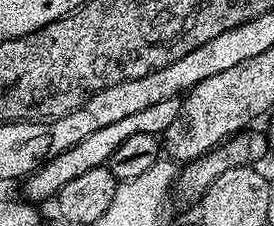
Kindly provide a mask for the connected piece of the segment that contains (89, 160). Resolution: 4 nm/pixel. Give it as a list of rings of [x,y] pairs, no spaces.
[[[180,96],[162,98],[162,102],[154,102],[154,106],[145,106],[138,114],[129,114],[119,122],[110,122],[110,126],[102,126],[102,130],[94,130],[94,134],[86,134],[82,142],[62,150],[57,156],[50,158],[35,172],[28,175],[23,181],[23,199],[37,206],[43,205],[43,200],[51,201],[55,198],[62,190],[62,186],[66,186],[66,182],[79,178],[81,174],[86,174],[86,170],[105,167],[111,161],[114,150],[118,150],[118,146],[122,146],[122,142],[126,142],[126,138],[130,138],[131,135],[150,134],[159,137],[170,126],[170,122],[178,118],[181,103]]]

